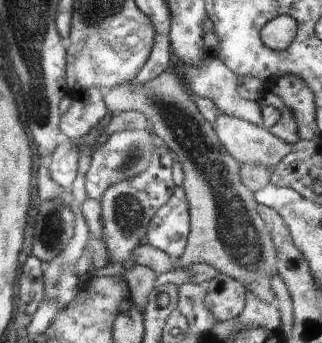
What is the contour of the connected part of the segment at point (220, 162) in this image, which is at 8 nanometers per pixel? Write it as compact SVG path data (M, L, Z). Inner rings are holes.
M170 64L166 72L146 84L123 84L106 96L114 114L128 110L144 114L156 134L178 154L174 158L181 162L184 171L182 188L189 207L191 228L180 260L172 260L168 252L146 241L136 248L134 260L136 264L154 270L157 275L198 262L216 268L218 273L228 274L247 288L257 285L260 280L270 282L270 278L278 274L276 248L263 218L259 216L255 194L244 185L239 175L240 162L223 147L214 125L198 112L193 98L174 70L176 66Z

